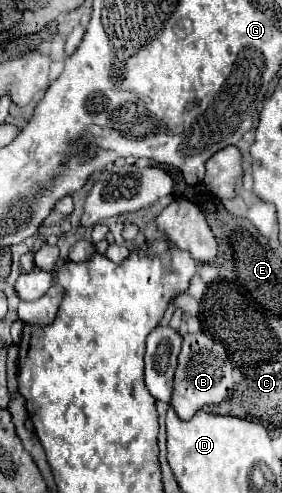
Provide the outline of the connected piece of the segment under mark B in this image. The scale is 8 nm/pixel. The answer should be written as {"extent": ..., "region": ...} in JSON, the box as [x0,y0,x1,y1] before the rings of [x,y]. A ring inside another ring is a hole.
{"extent":[172,334,234,420],"region":[[[186,334],[182,342],[182,352],[178,356],[178,368],[174,378],[174,394],[172,394],[172,408],[182,420],[190,420],[198,410],[210,404],[220,404],[226,400],[234,388],[232,364],[228,360],[226,348],[208,338],[206,334]]]}

